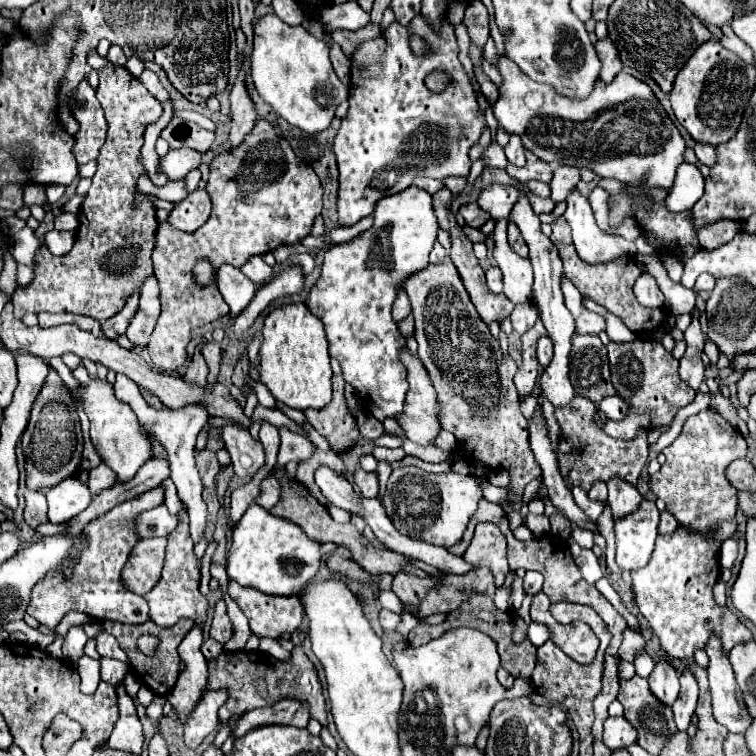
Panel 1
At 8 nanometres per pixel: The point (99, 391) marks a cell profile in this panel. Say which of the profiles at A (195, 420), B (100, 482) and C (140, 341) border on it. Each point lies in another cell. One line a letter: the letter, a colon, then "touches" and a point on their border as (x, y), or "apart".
A: touches (133, 411)
B: touches (110, 470)
C: apart

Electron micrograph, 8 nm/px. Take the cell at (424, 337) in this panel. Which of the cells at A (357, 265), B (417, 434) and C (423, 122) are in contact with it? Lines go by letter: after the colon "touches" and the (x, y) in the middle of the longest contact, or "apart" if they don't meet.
A: touches (413, 272)
B: touches (433, 387)
C: apart

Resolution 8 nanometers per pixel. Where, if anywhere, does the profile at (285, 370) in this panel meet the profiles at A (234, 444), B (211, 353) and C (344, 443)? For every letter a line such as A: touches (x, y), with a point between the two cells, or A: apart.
A: apart
B: apart
C: touches (328, 403)

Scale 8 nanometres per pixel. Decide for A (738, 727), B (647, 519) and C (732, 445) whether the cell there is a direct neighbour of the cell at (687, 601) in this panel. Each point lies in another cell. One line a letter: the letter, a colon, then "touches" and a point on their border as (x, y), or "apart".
A: touches (720, 640)
B: touches (649, 557)
C: touches (693, 528)

